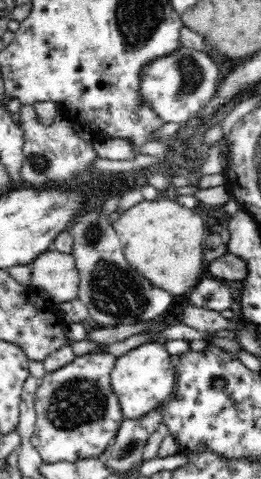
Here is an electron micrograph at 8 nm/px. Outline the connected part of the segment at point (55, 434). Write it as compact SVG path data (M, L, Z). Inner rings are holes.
M111 353L76 356L57 371L47 372L35 394L36 423L30 440L45 463L99 458L124 421L110 382L116 358Z

